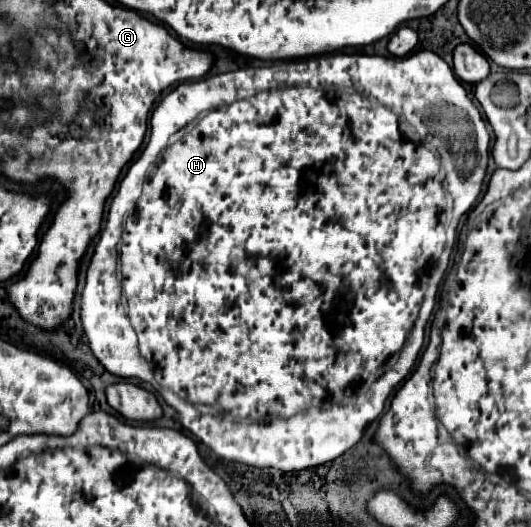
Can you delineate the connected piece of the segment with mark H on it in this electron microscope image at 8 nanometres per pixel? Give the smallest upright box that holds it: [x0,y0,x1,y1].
[81,50,491,472]

